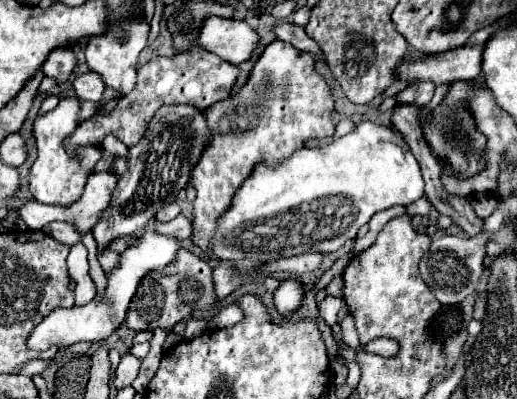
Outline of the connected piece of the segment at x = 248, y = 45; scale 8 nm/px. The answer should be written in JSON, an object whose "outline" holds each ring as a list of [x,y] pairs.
{"outline":[[[208,17],[200,31],[200,45],[234,65],[248,61],[258,43],[258,33],[246,21]]]}

